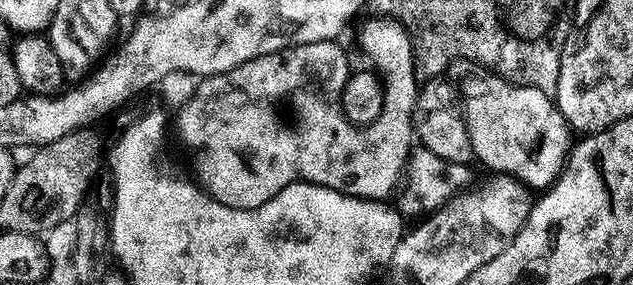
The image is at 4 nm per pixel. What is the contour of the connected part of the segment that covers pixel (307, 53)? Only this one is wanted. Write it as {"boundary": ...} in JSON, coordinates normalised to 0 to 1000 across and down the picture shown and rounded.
{"boundary":[[[531,137],[506,140],[488,154],[458,154],[436,175],[419,175],[357,253],[341,253],[335,267],[322,270],[313,291],[318,298],[310,298],[303,312],[303,326],[311,333],[311,365],[305,365],[305,379],[318,379],[318,393],[311,393],[311,407],[318,407],[318,421],[324,421],[324,435],[318,435],[318,449],[324,449],[324,477],[311,477],[311,505],[324,505],[324,533],[310,533],[308,540],[311,618],[318,628],[318,639],[314,635],[316,656],[338,705],[351,712],[355,726],[408,730],[415,723],[415,709],[434,695],[453,649],[471,639],[509,646],[512,660],[542,663],[548,688],[569,688],[572,695],[608,695],[602,688],[611,684],[619,667],[621,642],[627,632],[626,596],[615,589],[616,582],[599,582],[592,568],[592,540],[570,547],[570,533],[577,533],[577,519],[570,519],[570,491],[564,491],[564,477],[558,477],[558,463],[551,463],[551,425],[545,418],[545,396],[531,361],[520,365],[520,323],[534,326],[545,305],[548,277],[545,182],[532,151]]]}

